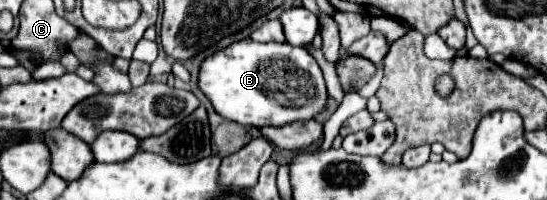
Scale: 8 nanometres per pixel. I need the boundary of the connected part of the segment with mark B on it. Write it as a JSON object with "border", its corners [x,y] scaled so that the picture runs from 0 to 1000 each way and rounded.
{"border":[[[431,200],[413,240],[373,290],[362,360],[362,440],[388,510],[395,570],[413,600],[446,620],[446,630],[516,630],[537,600],[567,600],[592,550],[600,500],[596,420],[581,310],[563,270],[559,240],[534,230],[523,210],[464,210],[464,200]]]}

